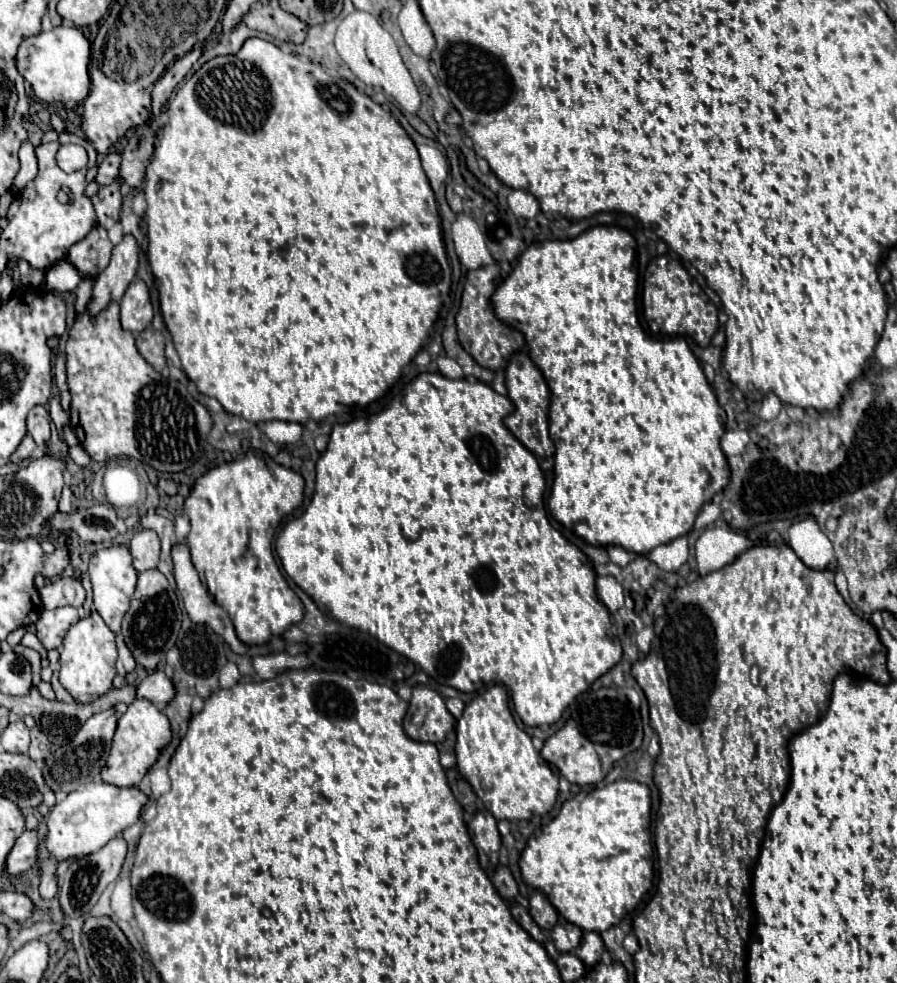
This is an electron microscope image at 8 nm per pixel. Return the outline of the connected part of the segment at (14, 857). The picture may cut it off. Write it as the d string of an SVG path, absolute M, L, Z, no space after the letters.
M23 831L11 853L7 855L7 861L5 861L5 875L19 875L19 873L25 873L29 871L33 865L35 865L35 859L37 859L37 833L35 831Z

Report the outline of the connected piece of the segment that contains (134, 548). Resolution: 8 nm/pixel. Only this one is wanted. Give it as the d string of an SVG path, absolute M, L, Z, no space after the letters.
M137 531L135 537L131 539L129 551L133 557L133 565L139 573L147 571L147 569L157 569L159 537L155 531Z

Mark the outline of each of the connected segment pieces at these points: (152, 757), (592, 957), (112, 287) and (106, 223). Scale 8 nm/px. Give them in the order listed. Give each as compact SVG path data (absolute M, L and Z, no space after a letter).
M135 699L117 721L117 731L107 757L107 765L101 771L101 779L117 787L137 787L147 769L157 761L159 751L171 741L171 729L167 717L145 699Z
M589 931L589 933L583 933L583 941L581 941L581 945L577 947L575 955L577 955L587 967L591 967L591 965L597 965L597 963L601 961L603 951L605 951L605 945L603 945L601 935L595 933L595 931Z
M125 235L123 241L113 247L111 263L95 279L89 303L91 317L97 317L111 301L121 301L123 293L137 275L137 261L137 243L133 235Z
M113 181L107 187L101 187L93 197L93 207L97 211L97 221L105 229L111 229L119 221L121 211L121 193L119 193L119 181Z

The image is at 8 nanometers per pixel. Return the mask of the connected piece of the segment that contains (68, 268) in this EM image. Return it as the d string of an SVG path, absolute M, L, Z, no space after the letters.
M68 260L58 261L45 273L45 279L37 291L53 291L53 293L67 293L74 291L81 277L77 275L75 267Z

